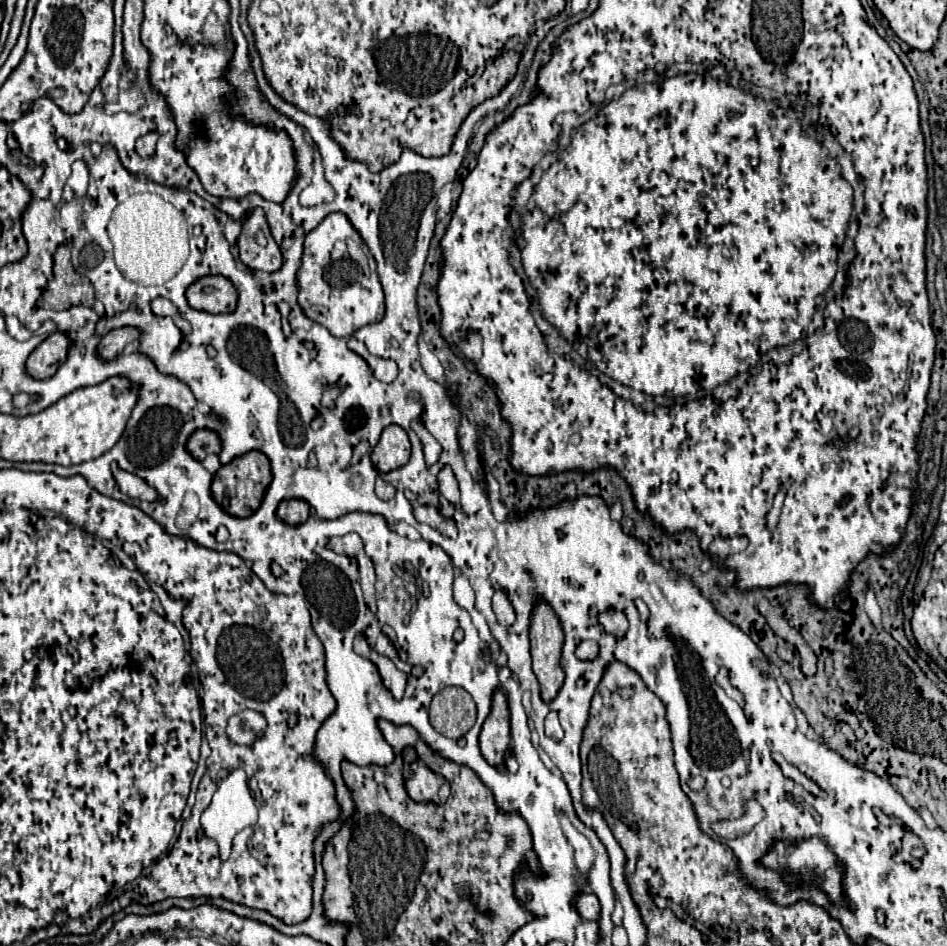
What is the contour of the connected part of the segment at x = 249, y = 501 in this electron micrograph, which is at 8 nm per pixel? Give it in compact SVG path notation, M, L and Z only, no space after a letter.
M249 452L245 456L237 456L233 458L229 464L221 466L217 472L215 472L215 478L213 478L213 486L211 486L211 492L213 492L213 498L215 502L229 514L233 516L239 516L239 518L247 518L251 516L263 502L263 496L269 488L273 480L273 474L271 474L271 464L269 464L269 458L263 454L263 452Z

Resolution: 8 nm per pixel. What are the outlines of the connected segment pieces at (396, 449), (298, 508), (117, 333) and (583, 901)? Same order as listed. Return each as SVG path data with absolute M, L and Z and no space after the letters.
M391 424L383 430L379 444L371 452L371 460L381 472L389 472L399 466L405 466L409 462L409 456L411 456L409 436L397 424Z
M291 498L291 500L283 500L283 502L279 504L277 516L279 516L283 522L287 522L287 524L297 526L297 524L301 524L301 522L307 520L309 510L311 510L311 506L309 506L305 500Z
M123 326L123 328L115 328L109 334L105 334L105 338L99 344L99 354L105 360L113 360L115 356L119 356L129 344L139 342L139 328L131 328L131 326Z
M583 892L577 900L577 910L579 914L585 918L585 920L591 920L591 922L597 922L599 916L601 916L601 906L599 906L599 900L595 894L591 892Z

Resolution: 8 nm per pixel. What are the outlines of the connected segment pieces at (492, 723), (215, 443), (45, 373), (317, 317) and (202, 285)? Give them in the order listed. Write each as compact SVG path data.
M495 688L493 692L493 704L491 714L483 722L479 744L485 760L493 766L499 766L505 762L505 756L509 752L509 704L507 696L501 688Z
M195 430L191 438L187 440L187 450L193 458L203 460L207 454L219 454L221 452L221 438L213 430Z
M61 330L53 332L27 358L27 374L39 380L51 378L63 360L67 360L67 348L71 348L69 334Z
M341 212L329 214L313 232L305 238L305 252L303 252L303 264L297 274L299 278L299 304L313 322L325 326L333 336L351 336L357 328L365 324L375 324L383 320L385 312L385 298L383 288L377 278L375 262L371 254L367 254L367 270L351 260L347 252L347 236L355 236L359 246L363 246L365 254L365 242L359 238L359 232L353 228L349 218Z
M205 276L193 282L185 296L191 308L205 310L209 314L227 314L237 306L237 290L223 276Z

